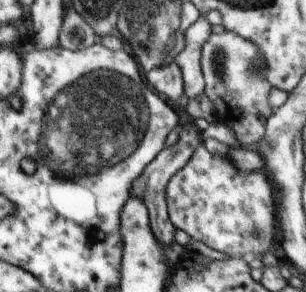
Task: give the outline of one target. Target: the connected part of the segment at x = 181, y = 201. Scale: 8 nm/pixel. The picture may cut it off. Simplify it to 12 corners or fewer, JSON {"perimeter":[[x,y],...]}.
{"perimeter":[[200,144],[169,185],[176,229],[259,258],[278,210],[267,174]]}

